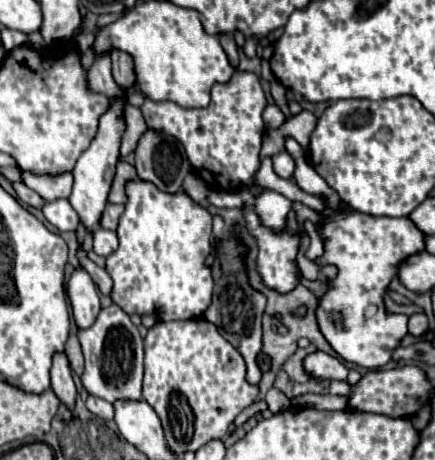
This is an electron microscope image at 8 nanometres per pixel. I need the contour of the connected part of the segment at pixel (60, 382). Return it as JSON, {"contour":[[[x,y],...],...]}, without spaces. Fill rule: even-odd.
{"contour":[[[55,352],[53,354],[53,366],[51,366],[51,390],[57,394],[57,398],[73,408],[75,404],[75,382],[71,376],[71,366],[67,362],[67,354],[65,352]]]}

